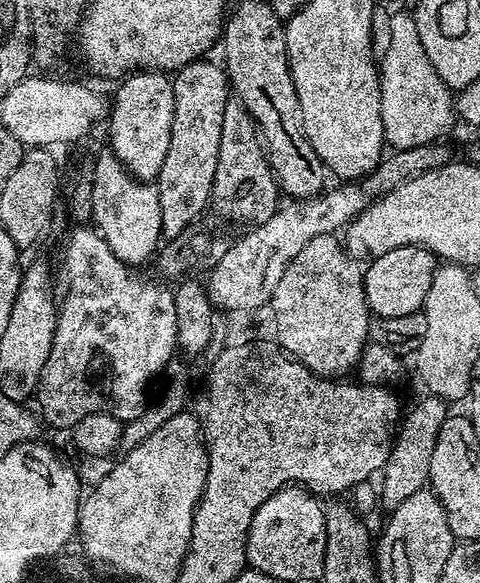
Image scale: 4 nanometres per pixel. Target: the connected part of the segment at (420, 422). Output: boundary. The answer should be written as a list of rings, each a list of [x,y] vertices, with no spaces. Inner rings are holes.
[[[424,395],[408,413],[404,413],[398,425],[396,436],[391,443],[389,458],[384,464],[379,481],[379,504],[386,511],[393,511],[414,492],[428,485],[429,465],[433,456],[433,447],[437,442],[441,424],[449,417],[449,406],[443,398]]]

